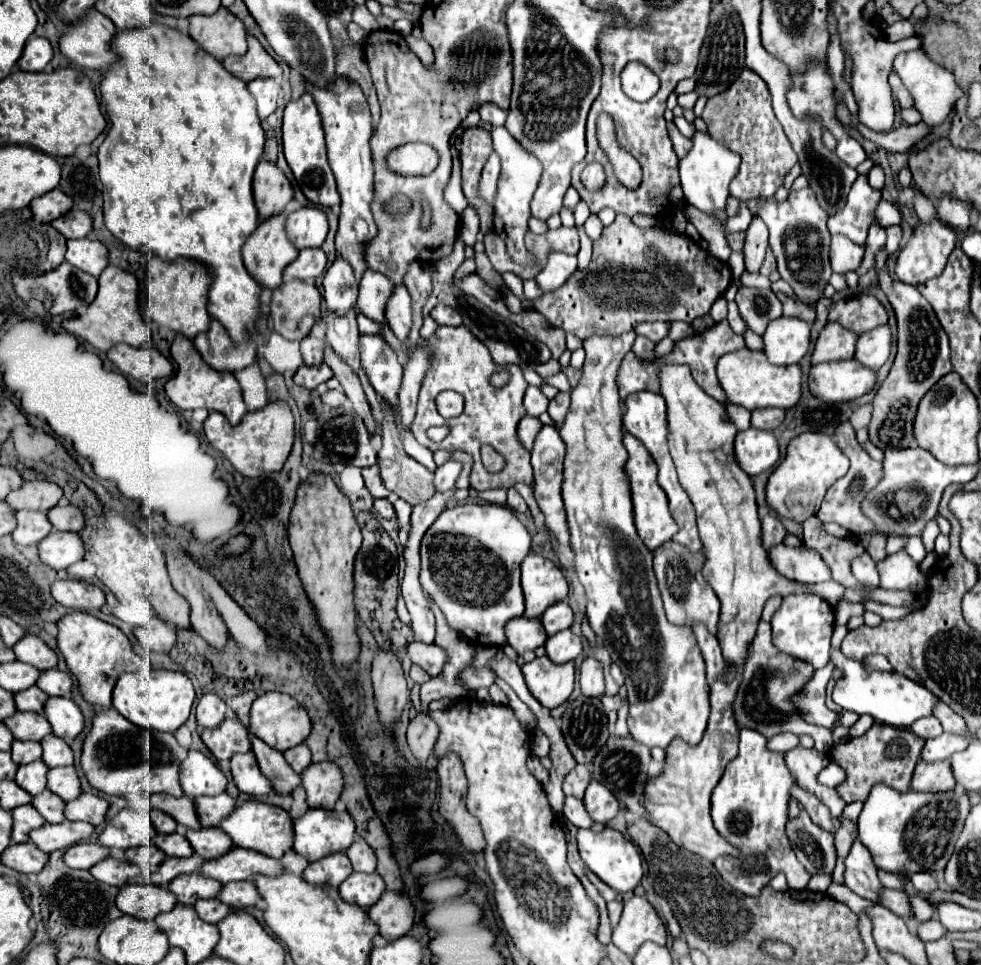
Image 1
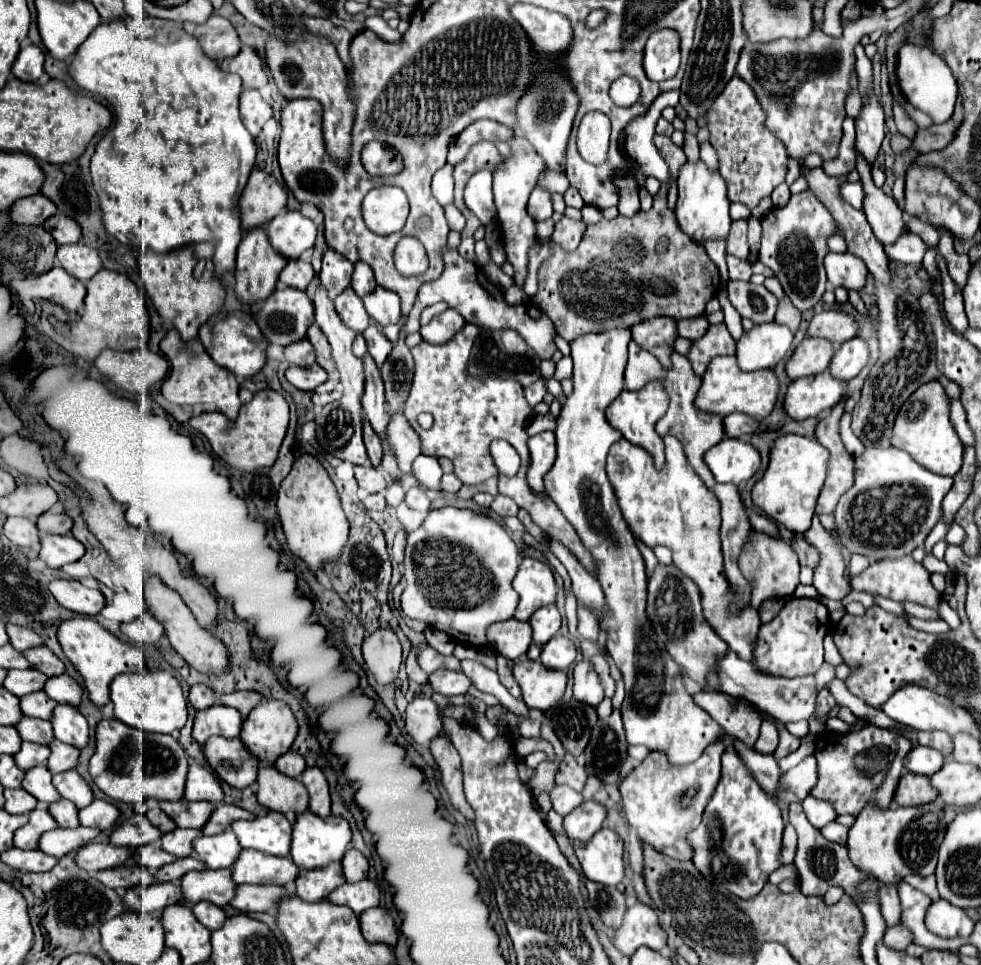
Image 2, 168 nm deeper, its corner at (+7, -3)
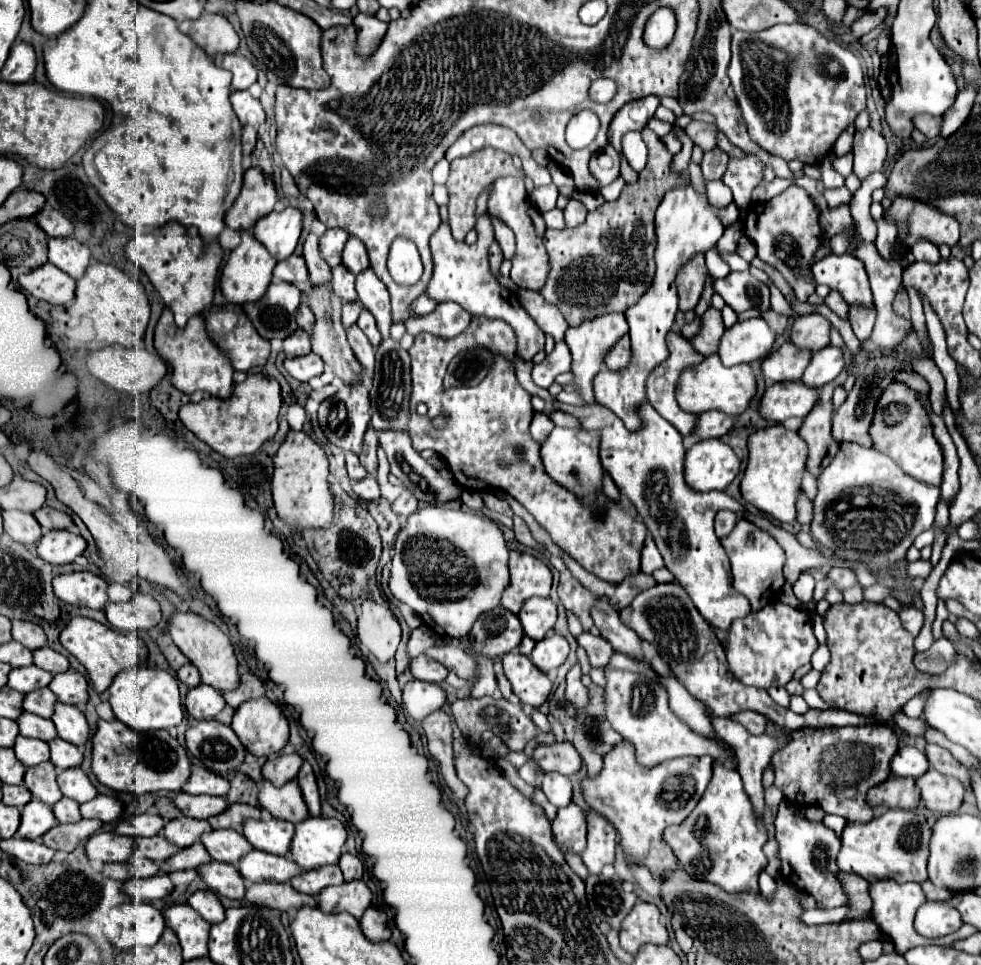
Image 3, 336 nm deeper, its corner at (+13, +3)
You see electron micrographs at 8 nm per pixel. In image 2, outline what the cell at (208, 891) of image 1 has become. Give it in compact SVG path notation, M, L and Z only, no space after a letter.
M229 868L223 870L201 870L201 872L189 872L181 878L181 890L183 900L187 904L197 904L201 900L207 900L217 906L227 906L233 898L235 884L229 876Z

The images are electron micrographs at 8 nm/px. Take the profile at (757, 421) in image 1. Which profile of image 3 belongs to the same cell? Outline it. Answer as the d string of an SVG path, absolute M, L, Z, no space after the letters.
M711 410L711 412L703 412L697 416L697 424L695 424L695 434L699 440L709 440L709 438L721 438L725 436L729 430L733 428L733 418Z

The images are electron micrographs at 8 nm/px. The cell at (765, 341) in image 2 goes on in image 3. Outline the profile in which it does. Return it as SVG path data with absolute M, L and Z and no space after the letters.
M751 318L745 322L735 322L727 328L719 342L719 358L723 366L749 364L753 360L765 358L775 342L775 332L767 326L763 318Z

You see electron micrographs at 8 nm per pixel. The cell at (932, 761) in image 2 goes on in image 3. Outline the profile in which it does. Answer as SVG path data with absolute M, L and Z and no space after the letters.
M911 746L901 748L891 760L891 774L893 776L919 778L921 774L927 772L927 768L929 768L929 762L927 762L925 754L919 752L917 748L911 748Z

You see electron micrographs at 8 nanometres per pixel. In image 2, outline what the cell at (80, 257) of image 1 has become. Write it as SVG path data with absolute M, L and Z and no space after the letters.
M77 242L77 244L65 244L57 248L57 260L59 264L81 282L87 282L101 270L101 258L95 248Z

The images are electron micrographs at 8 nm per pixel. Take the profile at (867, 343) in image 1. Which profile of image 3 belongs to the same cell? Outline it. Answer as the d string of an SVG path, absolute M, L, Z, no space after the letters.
M825 346L823 350L819 350L811 356L811 362L809 362L807 370L803 372L801 382L805 382L805 386L819 390L827 382L835 380L841 370L843 370L841 350L835 346Z

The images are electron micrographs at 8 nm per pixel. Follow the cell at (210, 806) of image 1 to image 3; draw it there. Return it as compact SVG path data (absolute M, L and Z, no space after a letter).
M231 804L223 814L207 818L213 828L239 828L247 818L261 818L261 808L249 804Z

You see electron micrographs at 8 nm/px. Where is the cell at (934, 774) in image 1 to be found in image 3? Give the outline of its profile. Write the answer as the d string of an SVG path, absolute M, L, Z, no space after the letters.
M891 776L887 782L875 786L867 794L867 802L873 808L885 806L885 808L903 808L903 810L915 810L919 806L919 790L915 788L913 778L897 778Z

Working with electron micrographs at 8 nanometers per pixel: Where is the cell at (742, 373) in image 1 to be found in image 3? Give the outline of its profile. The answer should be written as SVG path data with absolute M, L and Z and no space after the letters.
M713 354L707 356L701 364L683 370L683 374L679 376L679 386L675 390L675 396L677 404L685 412L701 414L707 410L719 410L727 416L739 416L755 396L755 376L747 364L727 368L721 364L719 356Z

